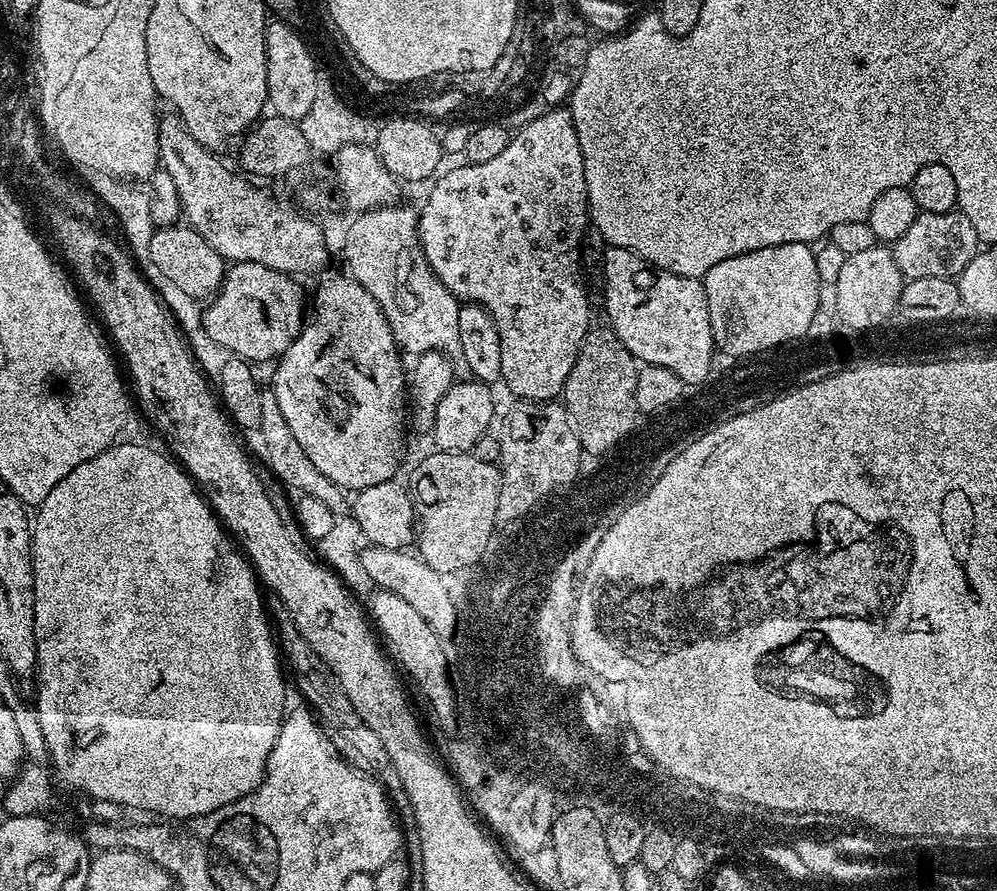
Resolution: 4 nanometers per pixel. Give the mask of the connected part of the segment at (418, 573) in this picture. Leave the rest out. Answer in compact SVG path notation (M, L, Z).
M368 544L360 549L361 566L366 570L368 580L376 583L377 589L386 592L396 592L426 622L431 628L445 630L444 628L457 627L456 615L454 614L453 589L449 581L438 570L430 570L423 558L412 550L399 548L379 548L377 544Z

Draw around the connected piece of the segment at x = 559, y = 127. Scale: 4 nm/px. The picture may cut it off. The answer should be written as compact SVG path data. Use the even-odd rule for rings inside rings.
M552 106L544 111L546 112L542 113L541 116L533 115L527 124L519 125L519 127L515 129L516 132L513 131L511 135L509 135L506 150L502 150L502 154L497 154L495 158L490 158L490 162L478 162L477 164L464 162L461 163L461 168L452 168L445 176L443 176L443 174L437 175L434 180L436 185L429 190L428 197L424 200L424 205L419 205L418 213L421 248L424 251L426 262L429 263L430 270L432 270L438 279L441 280L446 290L448 290L450 294L456 296L458 301L479 304L485 312L490 314L490 318L494 322L494 326L496 327L495 337L500 341L500 361L502 362L500 380L502 381L502 384L505 384L505 386L516 395L516 398L519 398L520 400L546 400L552 402L563 392L564 383L570 374L570 370L574 366L576 355L580 353L580 347L583 346L586 334L590 330L590 323L588 324L588 292L584 289L583 278L580 277L580 239L584 236L584 227L586 229L589 227L590 213L588 210L588 187L586 186L586 170L584 169L584 159L582 158L582 146L578 146L578 134L574 130L571 111L564 106Z

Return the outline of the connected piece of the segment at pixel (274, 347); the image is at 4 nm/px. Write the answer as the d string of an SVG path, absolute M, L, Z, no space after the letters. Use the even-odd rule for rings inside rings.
M262 262L233 263L225 271L220 291L204 312L203 335L233 357L257 362L275 361L298 338L306 323L306 296L286 272L270 270Z

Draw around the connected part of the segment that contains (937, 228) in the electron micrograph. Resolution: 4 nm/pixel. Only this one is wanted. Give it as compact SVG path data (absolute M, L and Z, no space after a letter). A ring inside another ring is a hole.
M953 210L946 214L930 214L917 211L914 222L907 228L906 234L891 245L891 250L905 281L947 276L959 278L962 270L966 270L966 266L970 266L976 257L981 244L974 225L964 212Z

